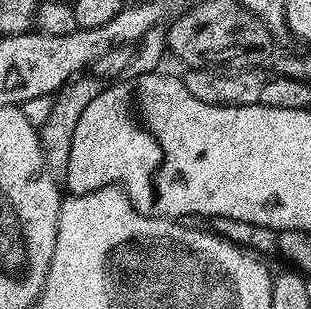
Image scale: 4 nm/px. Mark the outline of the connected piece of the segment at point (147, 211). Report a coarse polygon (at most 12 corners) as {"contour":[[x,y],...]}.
{"contour":[[144,76],[84,107],[64,185],[117,187],[166,219],[166,145],[142,109]]}

